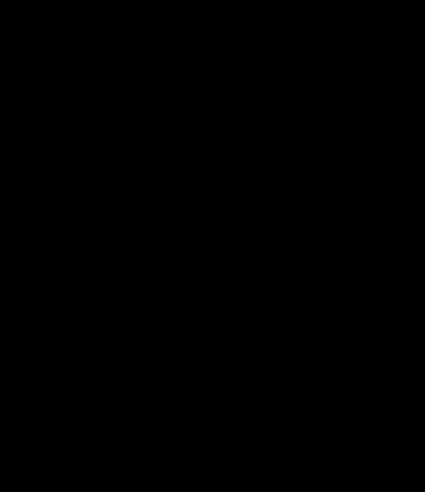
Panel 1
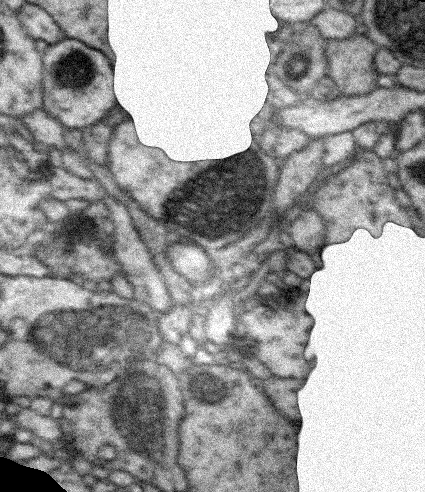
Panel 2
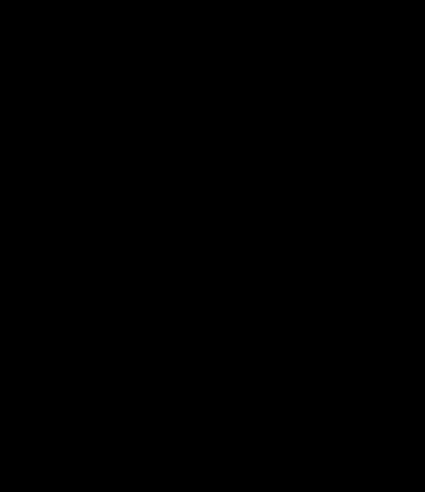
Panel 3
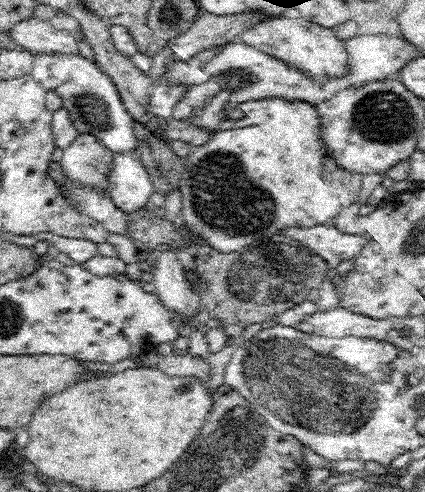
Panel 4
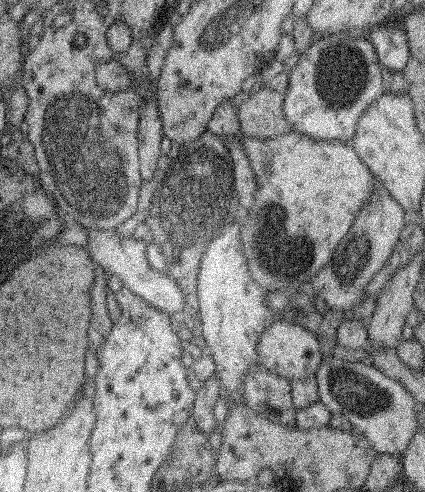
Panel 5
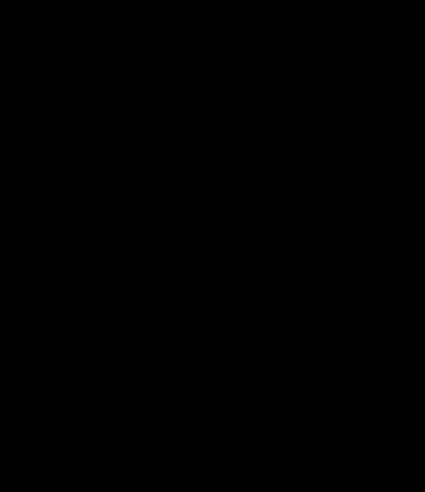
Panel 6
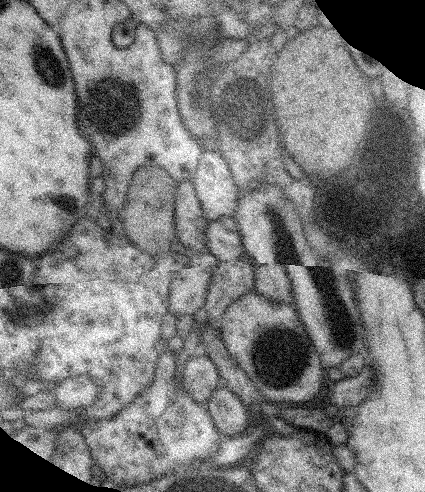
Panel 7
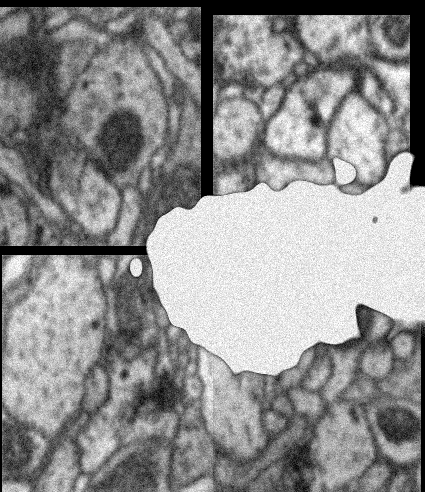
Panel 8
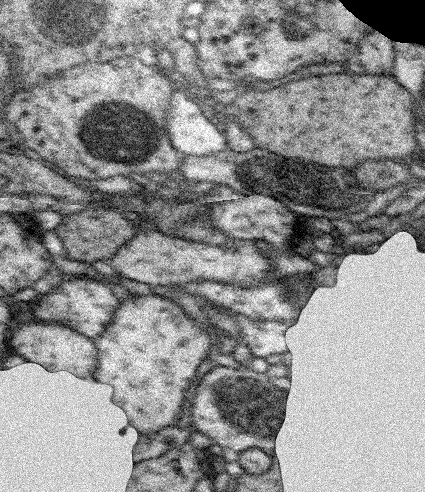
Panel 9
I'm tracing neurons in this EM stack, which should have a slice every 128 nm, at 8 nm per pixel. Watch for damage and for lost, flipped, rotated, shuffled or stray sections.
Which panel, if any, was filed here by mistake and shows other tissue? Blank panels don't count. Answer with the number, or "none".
7

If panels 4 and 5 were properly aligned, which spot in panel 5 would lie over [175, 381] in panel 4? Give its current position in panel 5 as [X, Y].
[83, 285]

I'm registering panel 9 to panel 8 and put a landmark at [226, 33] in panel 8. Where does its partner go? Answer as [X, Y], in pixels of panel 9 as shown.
[0, 207]

